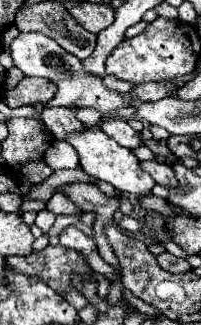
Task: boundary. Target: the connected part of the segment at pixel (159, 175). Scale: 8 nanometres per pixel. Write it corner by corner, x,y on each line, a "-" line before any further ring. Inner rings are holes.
147,160
147,162
141,162
141,168
145,172
149,172
157,184
161,186
167,186
167,188
175,188
177,186
177,178
175,178
175,172
171,166
167,164
159,164
155,160

